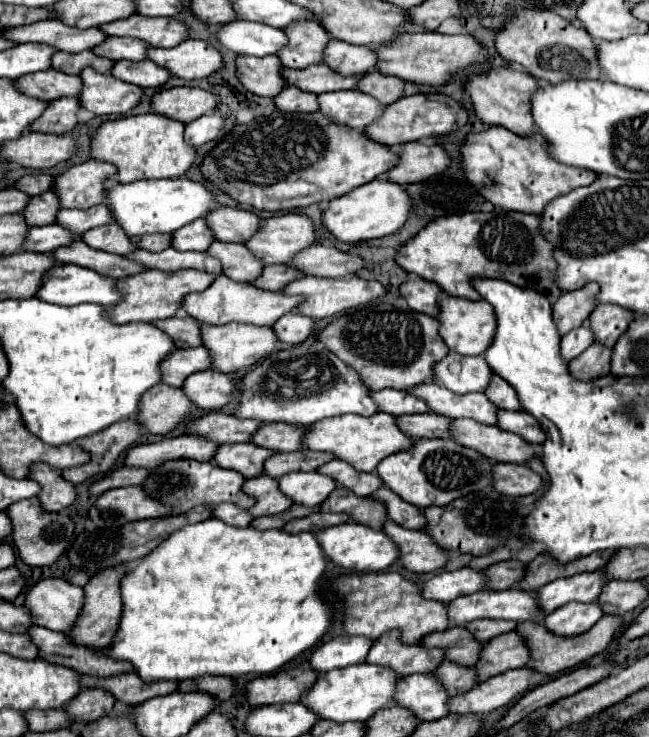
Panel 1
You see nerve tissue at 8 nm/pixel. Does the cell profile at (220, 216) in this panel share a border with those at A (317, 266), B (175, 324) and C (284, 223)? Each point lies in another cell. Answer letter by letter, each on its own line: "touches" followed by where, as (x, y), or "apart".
A: apart
B: apart
C: touches (254, 232)

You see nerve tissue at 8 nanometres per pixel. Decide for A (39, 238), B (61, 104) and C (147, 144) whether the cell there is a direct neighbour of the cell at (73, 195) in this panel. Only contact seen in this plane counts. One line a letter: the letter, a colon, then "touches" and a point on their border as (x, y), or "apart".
A: apart
B: apart
C: touches (107, 162)

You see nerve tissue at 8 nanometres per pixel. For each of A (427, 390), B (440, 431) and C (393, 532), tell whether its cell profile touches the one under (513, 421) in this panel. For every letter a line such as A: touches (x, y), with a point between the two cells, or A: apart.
A: touches (496, 416)
B: apart
C: apart

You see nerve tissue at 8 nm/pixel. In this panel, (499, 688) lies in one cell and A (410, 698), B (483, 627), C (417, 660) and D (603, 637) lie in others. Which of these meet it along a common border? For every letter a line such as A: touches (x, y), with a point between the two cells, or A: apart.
A: touches (447, 705)
B: apart
C: apart
D: touches (529, 669)

